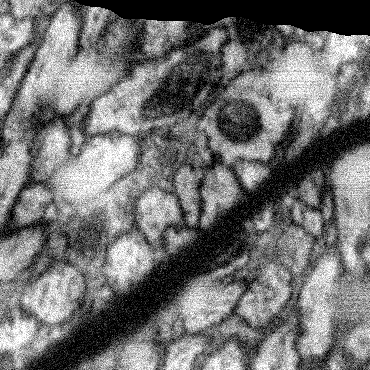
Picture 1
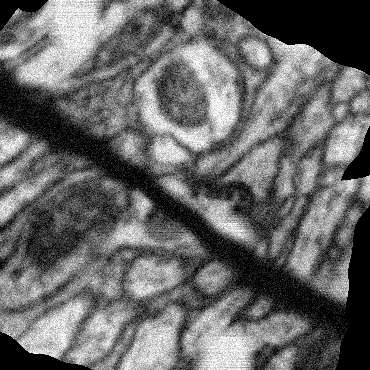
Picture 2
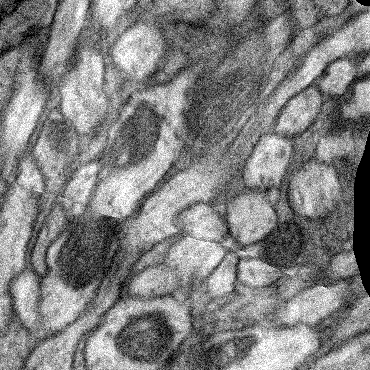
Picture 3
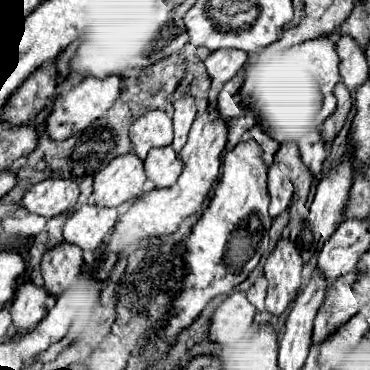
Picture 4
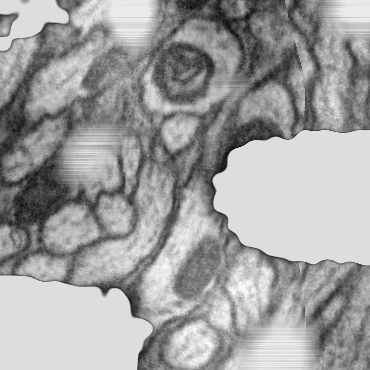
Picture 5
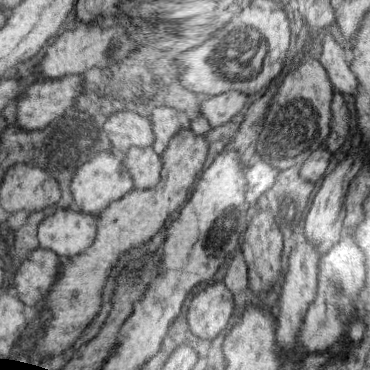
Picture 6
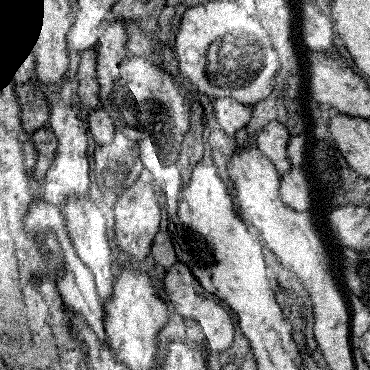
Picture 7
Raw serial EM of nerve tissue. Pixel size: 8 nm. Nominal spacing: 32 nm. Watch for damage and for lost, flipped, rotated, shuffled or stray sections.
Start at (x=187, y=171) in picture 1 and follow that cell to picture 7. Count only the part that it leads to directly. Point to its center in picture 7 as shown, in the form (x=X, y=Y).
(x=271, y=142)

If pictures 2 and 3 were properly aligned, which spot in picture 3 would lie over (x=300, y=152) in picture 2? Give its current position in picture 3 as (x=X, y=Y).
(x=11, y=325)

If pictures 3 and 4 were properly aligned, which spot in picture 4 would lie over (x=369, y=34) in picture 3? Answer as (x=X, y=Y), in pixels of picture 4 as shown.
(x=6, y=355)

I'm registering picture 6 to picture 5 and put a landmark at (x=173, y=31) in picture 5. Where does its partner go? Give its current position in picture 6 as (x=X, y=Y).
(x=241, y=12)

